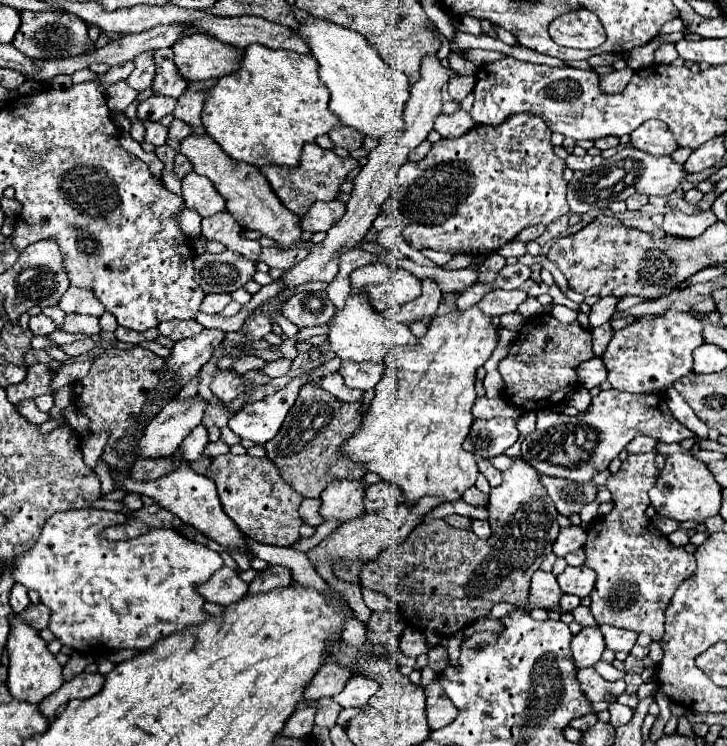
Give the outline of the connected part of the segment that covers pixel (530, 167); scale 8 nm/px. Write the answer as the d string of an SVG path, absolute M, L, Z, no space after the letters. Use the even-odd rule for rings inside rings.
M513 114L509 116L505 122L501 122L499 126L475 126L469 132L465 132L465 136L459 138L443 138L439 142L435 142L429 150L429 154L419 160L419 162L407 162L401 170L399 170L399 180L397 180L397 188L395 192L389 196L389 200L385 200L385 204L381 206L381 212L393 220L393 224L403 232L405 240L415 248L415 250L437 250L437 252L449 252L449 254L469 254L469 256L483 256L489 252L499 250L501 246L505 246L507 242L511 242L523 228L527 226L535 226L535 224L551 224L557 218L569 214L569 204L567 204L567 180L563 178L567 164L563 158L555 156L553 152L553 144L551 144L551 130L545 124L543 118L533 116L533 114Z

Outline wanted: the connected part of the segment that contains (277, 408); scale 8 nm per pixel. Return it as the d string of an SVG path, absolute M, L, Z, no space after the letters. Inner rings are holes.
M309 374L291 380L283 390L267 396L265 400L245 404L235 416L229 420L229 428L245 440L253 440L255 444L265 444L275 438L287 412L297 400L299 388L309 382Z

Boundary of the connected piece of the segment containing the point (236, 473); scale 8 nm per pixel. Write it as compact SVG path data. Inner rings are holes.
M249 454L215 456L207 476L217 486L225 514L239 526L245 536L273 546L291 546L299 540L299 526L303 520L299 518L297 508L301 506L303 498L293 492L285 480L281 480L277 466L269 458L251 458Z

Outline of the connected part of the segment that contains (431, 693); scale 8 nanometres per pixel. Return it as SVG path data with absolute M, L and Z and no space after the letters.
M439 680L427 684L425 688L427 696L427 718L429 718L429 728L439 730L451 724L457 718L457 708L455 704L445 696Z

